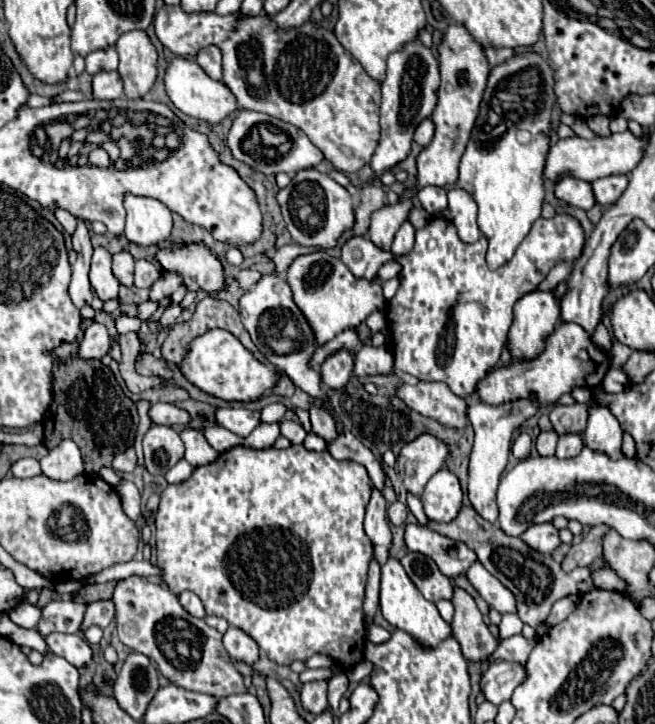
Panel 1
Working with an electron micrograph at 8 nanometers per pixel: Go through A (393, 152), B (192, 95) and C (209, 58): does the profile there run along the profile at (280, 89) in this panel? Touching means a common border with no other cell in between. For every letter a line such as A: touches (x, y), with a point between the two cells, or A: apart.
A: touches (379, 125)
B: touches (232, 93)
C: touches (220, 53)

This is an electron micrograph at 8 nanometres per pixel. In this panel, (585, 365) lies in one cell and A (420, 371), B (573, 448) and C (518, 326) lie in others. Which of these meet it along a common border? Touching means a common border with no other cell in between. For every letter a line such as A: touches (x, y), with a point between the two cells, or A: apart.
A: touches (482, 379)
B: apart
C: touches (542, 347)

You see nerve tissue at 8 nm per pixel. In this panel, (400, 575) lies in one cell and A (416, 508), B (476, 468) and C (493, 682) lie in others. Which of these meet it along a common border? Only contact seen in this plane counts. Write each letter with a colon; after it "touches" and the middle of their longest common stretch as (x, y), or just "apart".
A: apart
B: apart
C: apart

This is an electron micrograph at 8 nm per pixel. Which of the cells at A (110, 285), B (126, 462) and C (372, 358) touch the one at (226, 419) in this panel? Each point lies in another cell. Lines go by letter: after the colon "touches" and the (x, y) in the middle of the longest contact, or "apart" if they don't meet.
A: apart
B: apart
C: apart

